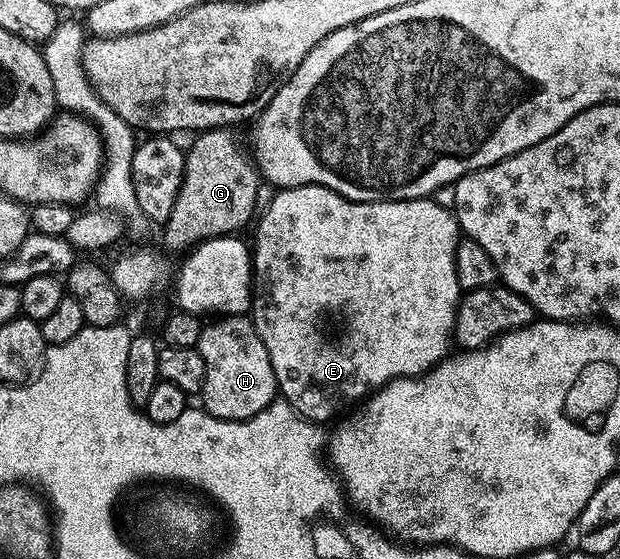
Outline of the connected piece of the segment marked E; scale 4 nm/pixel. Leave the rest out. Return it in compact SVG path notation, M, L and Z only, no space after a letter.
M310 183L307 187L287 187L279 190L278 195L266 207L266 212L257 220L258 236L252 242L252 322L256 333L260 337L260 341L264 341L264 349L268 351L268 357L272 361L272 369L274 376L278 382L278 390L281 398L289 403L295 411L304 419L319 425L326 425L333 415L338 415L346 407L346 399L358 399L369 396L378 390L379 387L385 387L387 383L393 379L404 379L407 377L417 377L426 374L431 367L438 366L443 359L451 354L452 336L454 334L454 318L458 312L458 304L460 302L460 288L458 286L458 278L456 277L456 265L454 258L456 257L456 249L460 242L460 228L457 219L454 218L451 208L442 207L433 197L423 197L420 199L383 199L377 203L354 203L350 199L346 199L343 195L337 195L335 191L330 191L326 187L319 187L317 183Z

